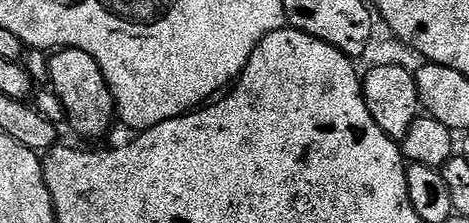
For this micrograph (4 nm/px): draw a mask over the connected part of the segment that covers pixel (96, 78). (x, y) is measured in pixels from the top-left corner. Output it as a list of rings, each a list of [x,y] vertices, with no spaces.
[[[67,48],[48,55],[49,83],[52,92],[57,94],[65,108],[68,125],[73,125],[77,134],[85,138],[101,138],[115,122],[115,107],[109,91],[107,80],[87,52],[79,52],[79,48]]]

